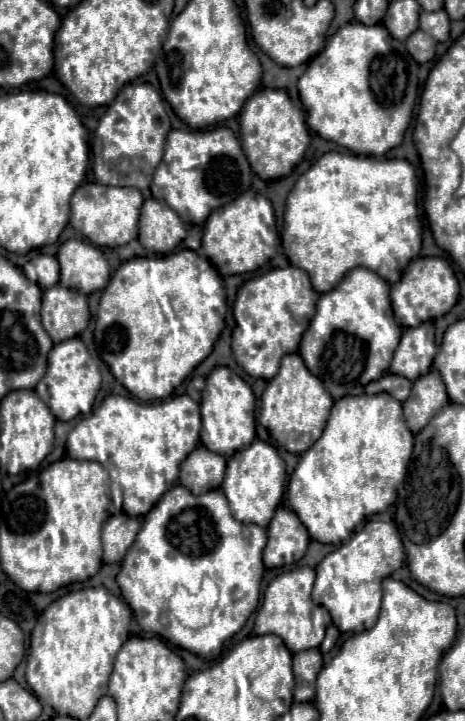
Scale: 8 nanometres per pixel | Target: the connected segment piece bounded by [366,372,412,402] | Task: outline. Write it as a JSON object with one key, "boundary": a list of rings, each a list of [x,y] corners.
{"boundary":[[[386,372],[382,378],[378,378],[378,380],[374,380],[374,382],[370,382],[366,386],[366,394],[390,392],[396,400],[404,402],[410,396],[410,388],[412,388],[412,382],[408,378],[402,378],[402,376]]]}

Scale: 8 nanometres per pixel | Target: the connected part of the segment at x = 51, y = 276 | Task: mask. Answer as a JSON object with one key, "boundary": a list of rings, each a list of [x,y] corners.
{"boundary":[[[39,253],[28,261],[22,270],[28,280],[42,288],[58,284],[58,260],[56,256]]]}

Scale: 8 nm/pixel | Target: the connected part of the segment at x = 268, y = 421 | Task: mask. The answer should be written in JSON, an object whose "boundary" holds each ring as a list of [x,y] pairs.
{"boundary":[[[286,354],[282,358],[278,374],[268,382],[266,390],[262,392],[260,424],[270,432],[278,446],[294,454],[302,454],[322,436],[332,404],[334,400],[330,398],[322,382],[318,382],[318,378],[314,378],[314,374],[306,370],[302,358],[298,354]]]}

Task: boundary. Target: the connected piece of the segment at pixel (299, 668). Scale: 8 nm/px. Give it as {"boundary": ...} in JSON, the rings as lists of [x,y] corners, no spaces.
{"boundary":[[[318,648],[302,650],[293,655],[292,668],[296,678],[294,700],[296,702],[312,702],[314,700],[314,678],[322,668],[322,654]]]}

